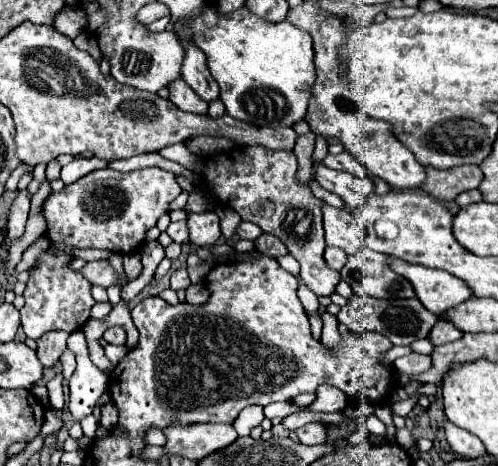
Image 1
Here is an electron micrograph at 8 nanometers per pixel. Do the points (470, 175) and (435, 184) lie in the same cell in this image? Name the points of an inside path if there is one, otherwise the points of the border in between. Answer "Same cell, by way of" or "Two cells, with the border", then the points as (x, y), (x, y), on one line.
Same cell, by way of (454, 190)

